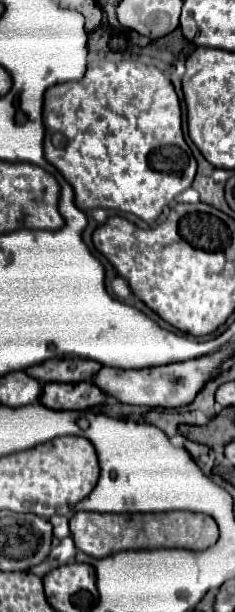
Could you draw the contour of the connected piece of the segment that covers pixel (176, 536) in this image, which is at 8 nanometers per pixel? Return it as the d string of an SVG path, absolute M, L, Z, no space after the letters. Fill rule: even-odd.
M75 512L69 518L69 530L75 546L93 556L105 558L121 550L151 550L151 548L185 548L207 550L219 538L217 522L207 514L191 512L161 512L161 514L101 514L101 512Z

